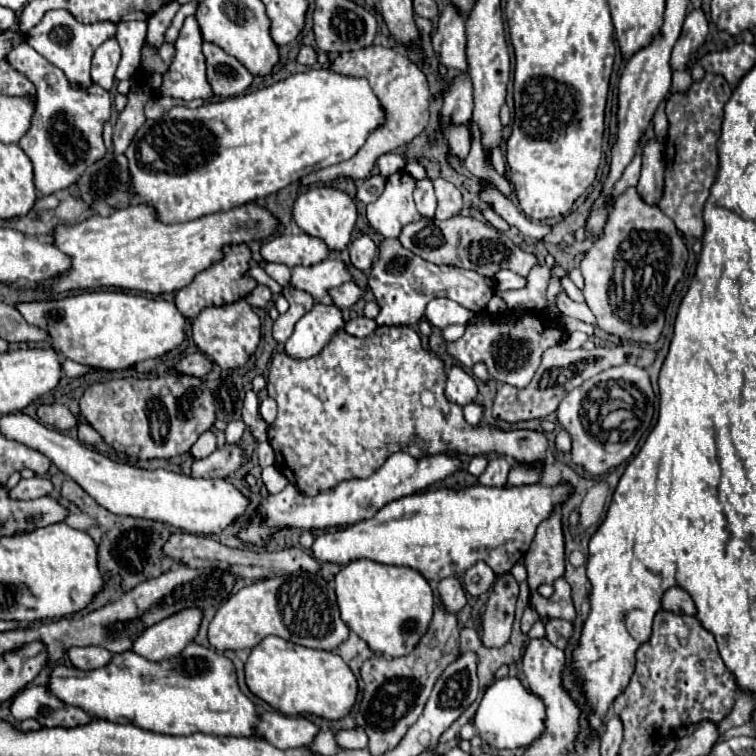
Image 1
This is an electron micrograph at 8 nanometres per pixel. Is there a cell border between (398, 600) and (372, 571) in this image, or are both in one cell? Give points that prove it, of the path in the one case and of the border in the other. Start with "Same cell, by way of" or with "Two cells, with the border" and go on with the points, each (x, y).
Same cell, by way of (384, 587)

